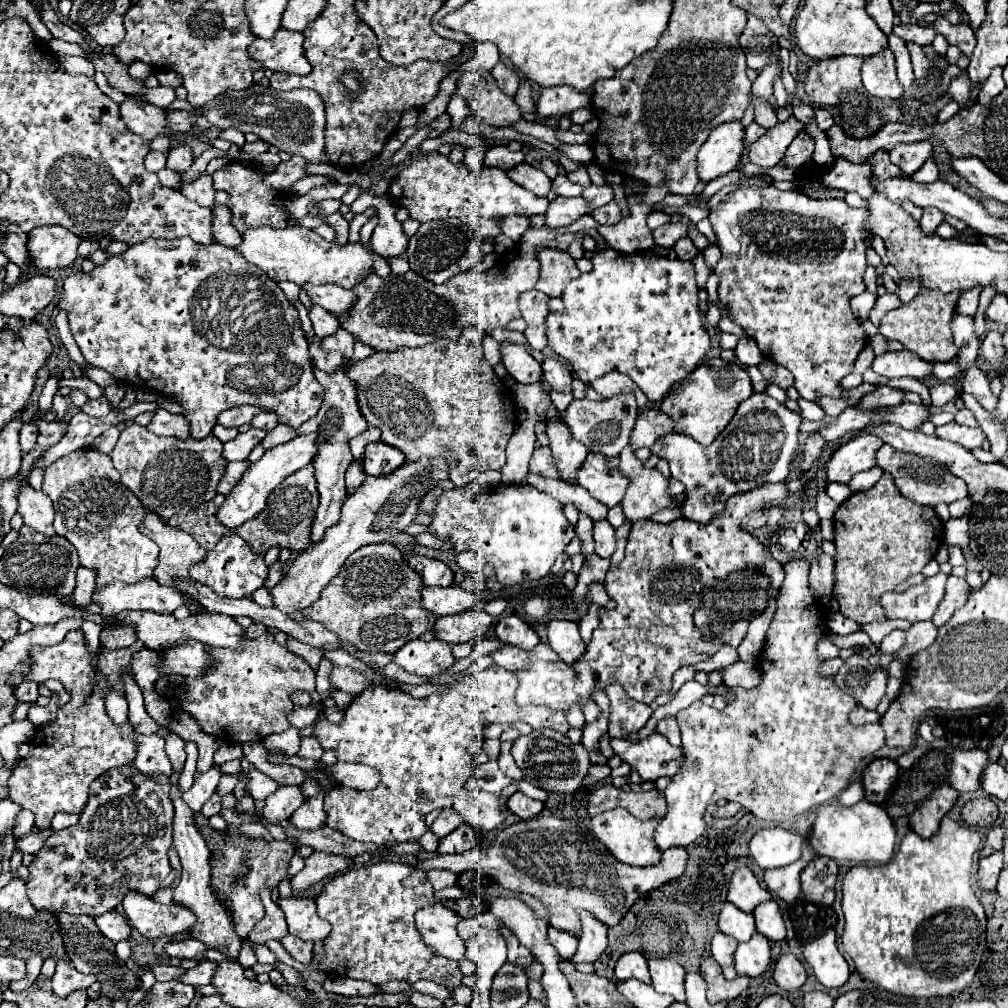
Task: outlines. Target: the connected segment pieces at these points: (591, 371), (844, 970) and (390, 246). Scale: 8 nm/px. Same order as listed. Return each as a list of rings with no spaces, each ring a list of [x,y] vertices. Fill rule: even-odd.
[[[614,249],[598,251],[592,257],[592,263],[594,269],[590,273],[582,273],[564,289],[564,311],[552,311],[546,317],[546,337],[552,351],[566,359],[584,383],[592,383],[610,371],[620,371],[644,391],[650,403],[662,401],[672,385],[686,379],[710,351],[710,335],[698,311],[694,265],[656,255],[654,251],[626,255]]]
[[[828,929],[824,935],[806,943],[804,959],[812,967],[814,977],[828,989],[840,987],[848,981],[848,963],[836,947],[836,933]]]
[[[362,191],[355,202],[350,205],[350,209],[357,214],[357,206],[364,204],[376,207],[378,217],[380,217],[378,225],[372,233],[372,239],[370,239],[372,249],[376,249],[376,253],[380,253],[384,257],[404,255],[404,251],[408,247],[408,237],[402,229],[402,223],[396,219],[398,205],[394,205],[394,201],[388,197],[370,197]]]

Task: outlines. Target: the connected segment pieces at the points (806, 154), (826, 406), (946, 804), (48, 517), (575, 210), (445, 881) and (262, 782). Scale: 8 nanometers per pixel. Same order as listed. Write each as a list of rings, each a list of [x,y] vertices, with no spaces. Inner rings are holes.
[[[802,131],[802,133],[790,143],[790,147],[788,147],[782,163],[784,163],[786,167],[800,167],[802,163],[806,163],[806,161],[810,159],[812,151],[814,151],[814,141],[810,139],[808,133]]]
[[[822,397],[818,401],[818,405],[822,405],[822,409],[830,415],[830,417],[836,417],[840,411],[844,411],[844,405],[840,405],[840,401],[832,401],[830,397]]]
[[[950,785],[938,787],[926,801],[922,801],[916,811],[910,815],[910,829],[920,837],[928,839],[938,833],[942,817],[950,811],[958,797],[958,791]]]
[[[24,481],[18,493],[18,513],[24,517],[24,523],[36,529],[38,533],[44,533],[44,535],[56,533],[52,527],[54,509],[52,509],[50,497],[44,495],[42,491],[34,491],[28,485],[28,481]]]
[[[556,197],[554,201],[550,201],[550,207],[546,211],[546,225],[548,227],[566,227],[572,225],[574,221],[582,219],[584,215],[588,215],[590,209],[590,201],[580,197]]]
[[[432,869],[432,871],[428,871],[428,879],[430,879],[432,887],[434,887],[436,891],[440,891],[440,889],[446,889],[446,887],[456,885],[458,875],[456,875],[456,873],[450,873],[450,871],[446,871],[446,869]]]
[[[250,769],[246,773],[250,775],[250,783],[246,785],[246,789],[250,791],[252,799],[266,799],[270,793],[274,793],[278,789],[278,783],[274,779],[270,779],[268,775],[264,775],[256,769]]]

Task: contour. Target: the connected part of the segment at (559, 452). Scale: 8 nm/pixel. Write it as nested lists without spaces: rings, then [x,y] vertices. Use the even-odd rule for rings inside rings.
[[[562,417],[546,421],[546,431],[548,431],[552,453],[556,457],[556,465],[560,473],[564,473],[562,479],[572,483],[572,473],[582,465],[584,457],[588,455],[588,449],[584,443],[574,439],[572,431],[568,429]]]

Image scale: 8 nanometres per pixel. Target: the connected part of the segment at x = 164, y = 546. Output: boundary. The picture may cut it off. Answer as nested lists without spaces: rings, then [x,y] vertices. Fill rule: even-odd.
[[[146,513],[142,527],[144,535],[160,547],[160,565],[156,567],[154,579],[168,587],[176,587],[176,581],[196,583],[188,571],[192,565],[202,563],[208,551],[200,547],[188,533],[166,527],[164,521],[154,517],[154,513]]]

